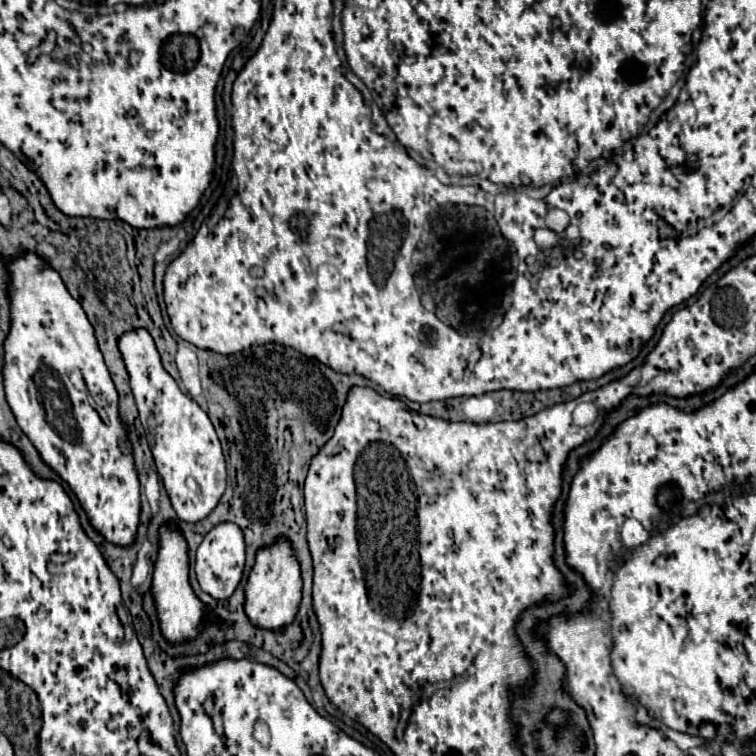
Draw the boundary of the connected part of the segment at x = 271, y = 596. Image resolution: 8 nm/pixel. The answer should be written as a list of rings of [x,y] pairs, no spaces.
[[[282,540],[282,544],[274,544],[274,548],[266,548],[266,552],[256,554],[256,564],[250,572],[246,584],[246,614],[252,624],[260,628],[284,628],[294,620],[298,604],[302,596],[302,578],[300,566],[290,552],[290,542]]]

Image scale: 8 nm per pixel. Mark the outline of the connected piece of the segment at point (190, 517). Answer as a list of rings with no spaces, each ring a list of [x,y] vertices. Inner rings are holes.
[[[128,330],[118,338],[118,350],[130,374],[130,388],[154,454],[158,474],[182,522],[204,520],[222,498],[226,488],[226,464],[214,426],[206,412],[188,398],[162,366],[154,338],[148,330]]]

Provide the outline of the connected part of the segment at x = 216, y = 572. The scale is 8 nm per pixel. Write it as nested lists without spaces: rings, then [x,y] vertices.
[[[218,524],[214,526],[202,540],[196,552],[196,578],[200,582],[200,588],[208,592],[212,598],[224,600],[230,598],[236,590],[236,586],[242,580],[244,572],[244,540],[242,530],[236,524]]]

